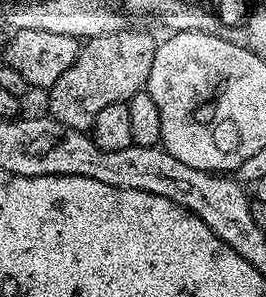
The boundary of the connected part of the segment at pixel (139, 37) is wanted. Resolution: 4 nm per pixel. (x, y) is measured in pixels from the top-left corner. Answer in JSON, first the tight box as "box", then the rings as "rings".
{"box":[47,28,157,132],"rings":[[[120,28],[112,33],[104,34],[101,38],[90,39],[86,43],[85,49],[80,53],[79,59],[73,64],[73,68],[69,72],[65,72],[65,76],[61,76],[61,80],[57,80],[57,84],[53,84],[49,91],[49,97],[47,106],[49,109],[50,117],[56,118],[62,126],[68,126],[74,130],[82,130],[84,132],[90,131],[91,125],[95,122],[97,112],[101,112],[101,108],[109,108],[109,104],[117,104],[118,102],[128,103],[134,94],[140,93],[146,87],[149,80],[149,74],[153,72],[153,62],[155,56],[155,49],[157,47],[157,38],[154,38],[151,34],[146,34],[143,30],[126,30],[126,28]]]}

